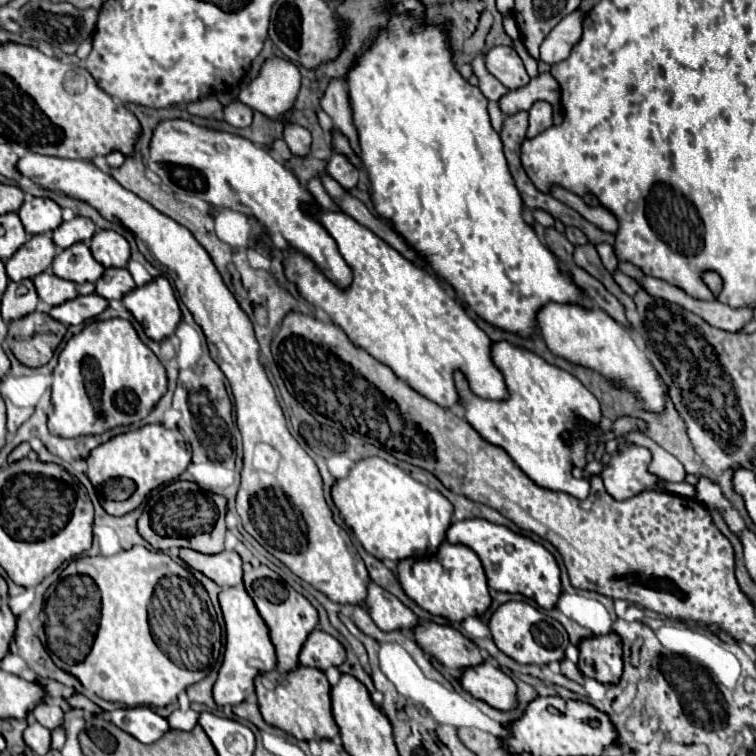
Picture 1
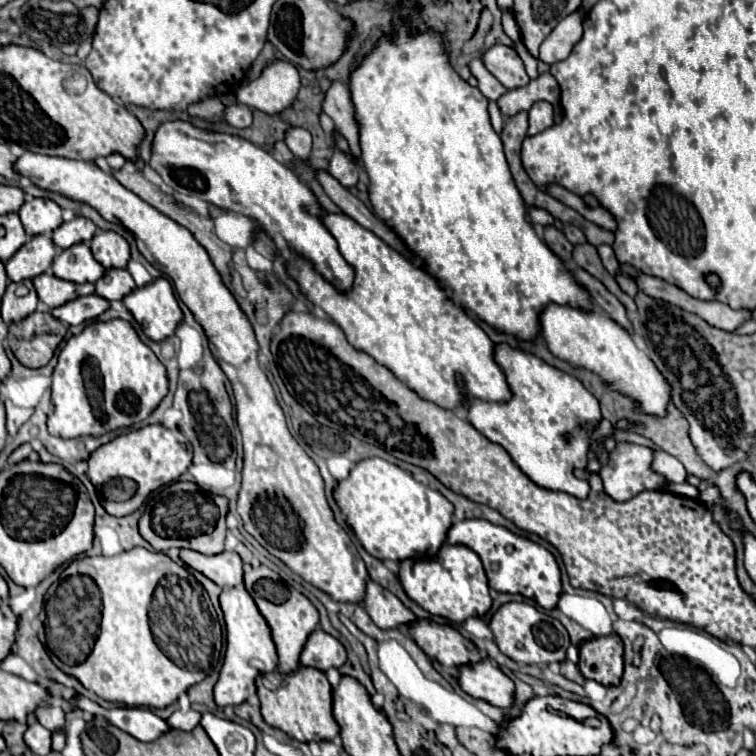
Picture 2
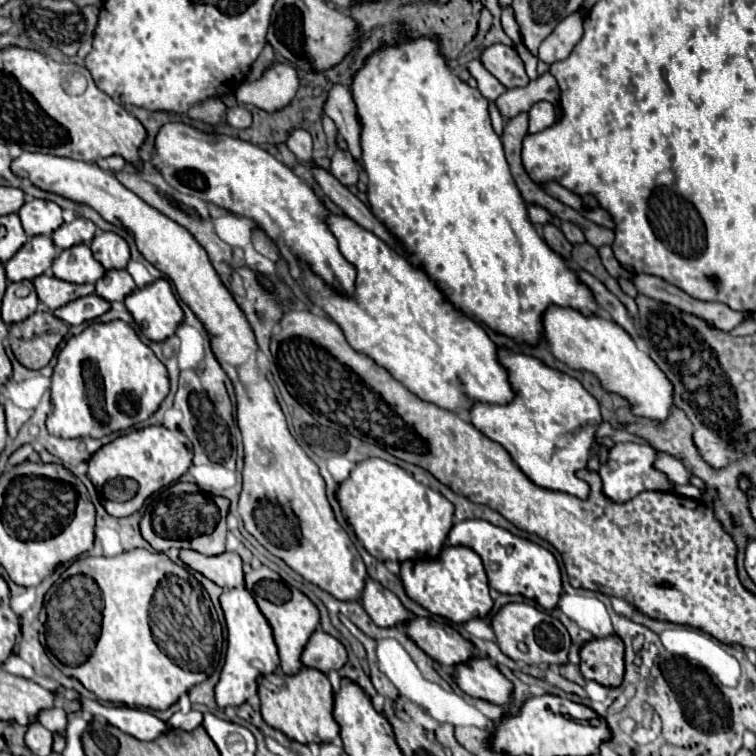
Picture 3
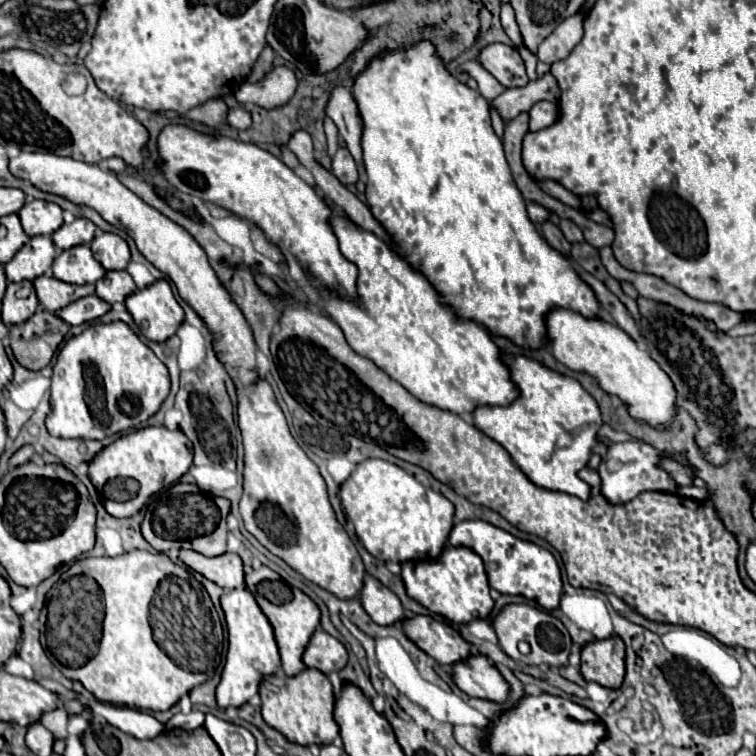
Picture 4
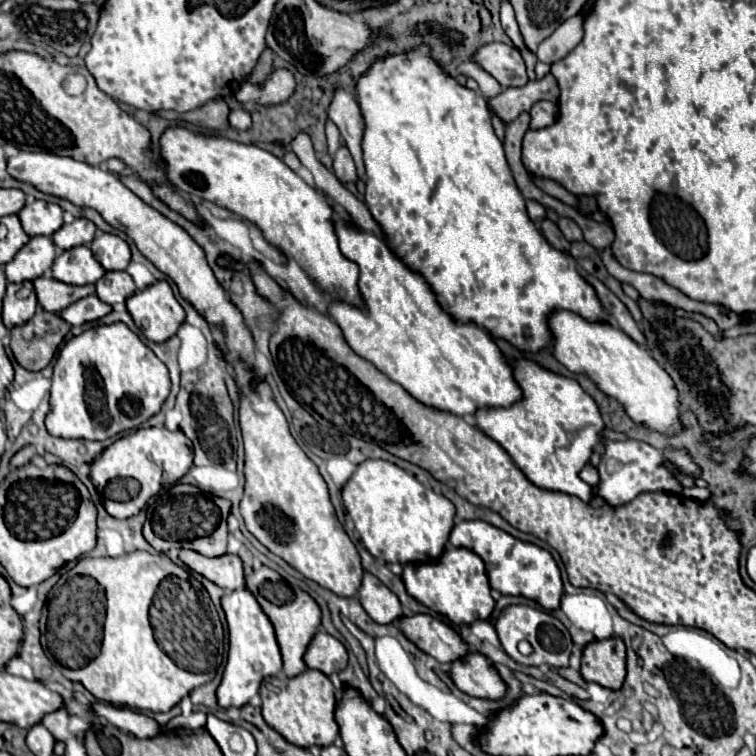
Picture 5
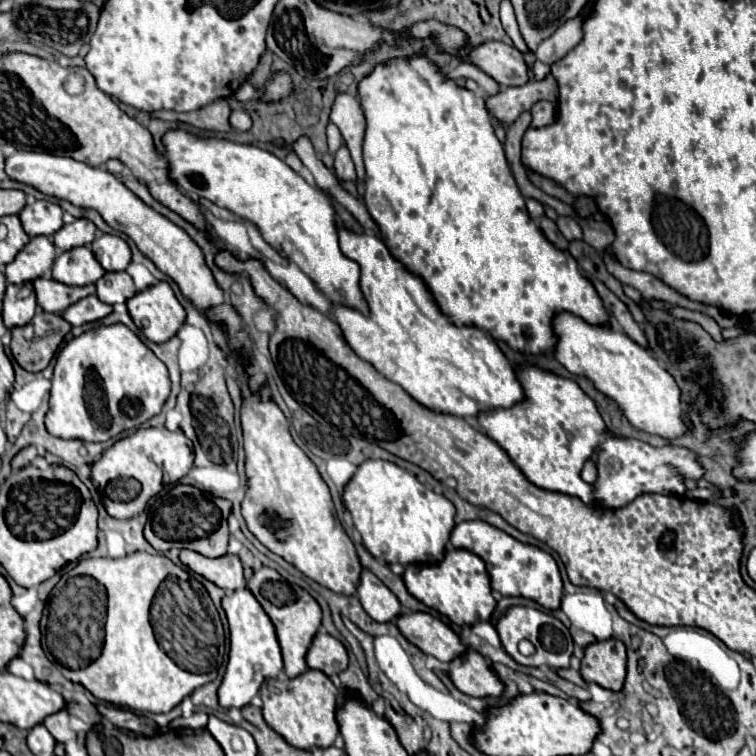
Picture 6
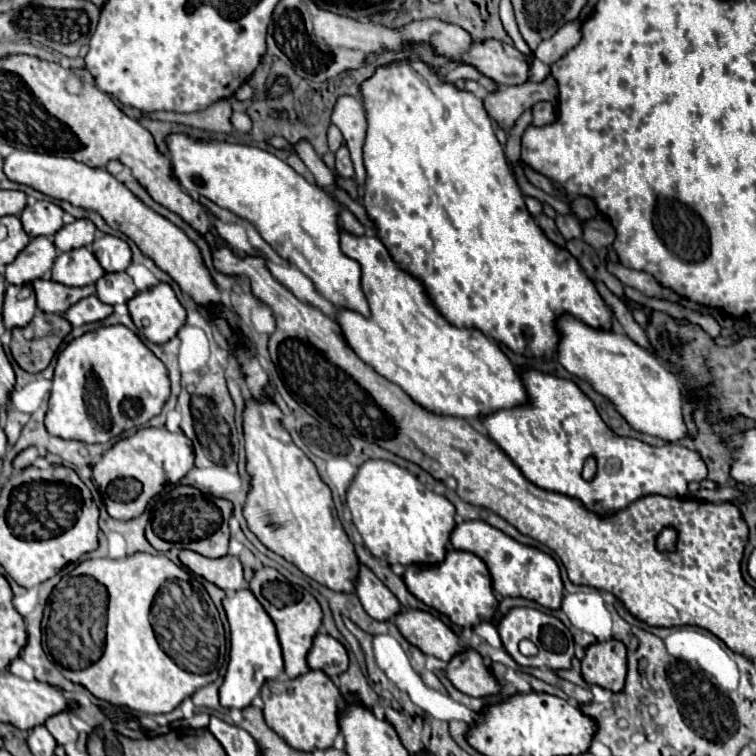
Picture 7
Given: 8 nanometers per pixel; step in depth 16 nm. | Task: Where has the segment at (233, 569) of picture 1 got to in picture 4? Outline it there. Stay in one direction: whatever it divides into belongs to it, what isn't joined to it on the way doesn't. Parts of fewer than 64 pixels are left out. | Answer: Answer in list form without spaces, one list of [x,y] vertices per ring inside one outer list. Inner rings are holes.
[[[180,550],[180,560],[192,568],[194,572],[200,572],[220,588],[232,590],[244,586],[244,572],[242,572],[242,560],[238,554],[222,554],[222,556],[202,556],[194,550]]]

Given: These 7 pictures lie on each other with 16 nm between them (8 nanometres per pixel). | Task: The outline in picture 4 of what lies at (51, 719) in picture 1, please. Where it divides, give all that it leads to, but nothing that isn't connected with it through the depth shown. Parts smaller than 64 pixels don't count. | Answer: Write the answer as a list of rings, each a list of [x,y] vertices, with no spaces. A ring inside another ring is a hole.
[[[56,708],[52,712],[46,712],[40,718],[40,724],[46,726],[54,734],[54,738],[68,740],[68,714],[64,708]]]

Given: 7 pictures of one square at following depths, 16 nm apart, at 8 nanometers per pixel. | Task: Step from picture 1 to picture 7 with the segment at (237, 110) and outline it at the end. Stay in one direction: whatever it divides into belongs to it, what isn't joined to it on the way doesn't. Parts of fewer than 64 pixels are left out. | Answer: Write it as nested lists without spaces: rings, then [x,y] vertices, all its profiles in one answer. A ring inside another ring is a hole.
[[[234,112],[232,114],[232,124],[240,134],[248,134],[252,130],[252,122],[246,112]]]

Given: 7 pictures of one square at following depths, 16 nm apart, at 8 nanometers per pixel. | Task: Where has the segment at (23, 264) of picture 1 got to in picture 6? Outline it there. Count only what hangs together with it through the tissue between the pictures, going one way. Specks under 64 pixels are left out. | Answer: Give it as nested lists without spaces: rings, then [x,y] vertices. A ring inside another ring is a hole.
[[[46,236],[32,238],[24,250],[18,252],[14,262],[6,264],[4,274],[10,284],[24,284],[34,282],[36,278],[42,278],[52,268],[52,262],[56,258],[56,246]]]

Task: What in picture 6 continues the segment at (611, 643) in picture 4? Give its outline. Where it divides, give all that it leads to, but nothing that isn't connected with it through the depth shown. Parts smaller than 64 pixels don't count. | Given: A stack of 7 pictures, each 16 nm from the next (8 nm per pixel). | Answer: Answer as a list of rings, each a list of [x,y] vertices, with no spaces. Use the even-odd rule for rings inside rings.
[[[622,640],[594,642],[584,650],[582,678],[608,690],[622,690],[626,678],[626,648]]]

